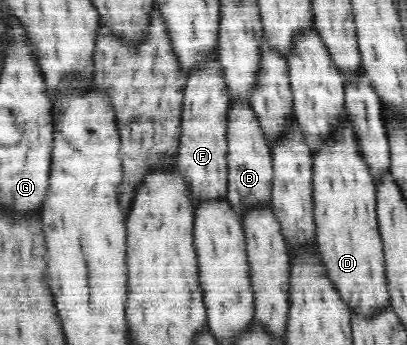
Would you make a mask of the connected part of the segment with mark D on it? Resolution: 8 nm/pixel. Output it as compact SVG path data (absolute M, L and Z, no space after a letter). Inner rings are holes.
M346 112L343 118L343 130L312 158L316 246L341 301L355 316L375 317L391 308L384 248L376 218L376 187Z

